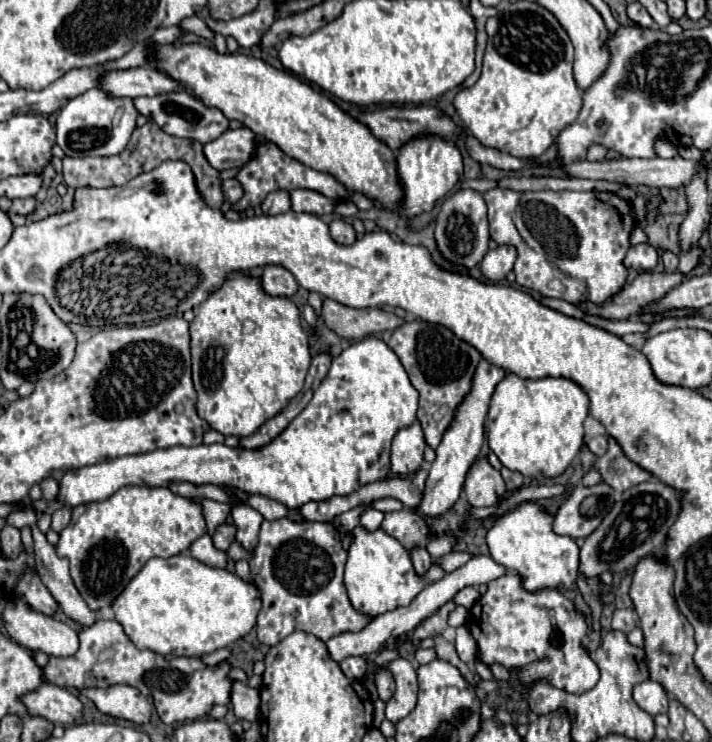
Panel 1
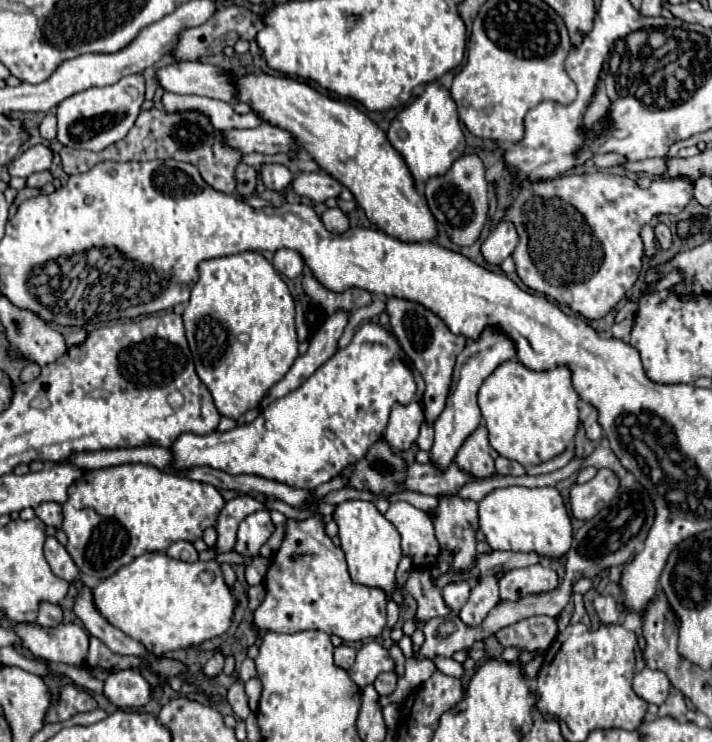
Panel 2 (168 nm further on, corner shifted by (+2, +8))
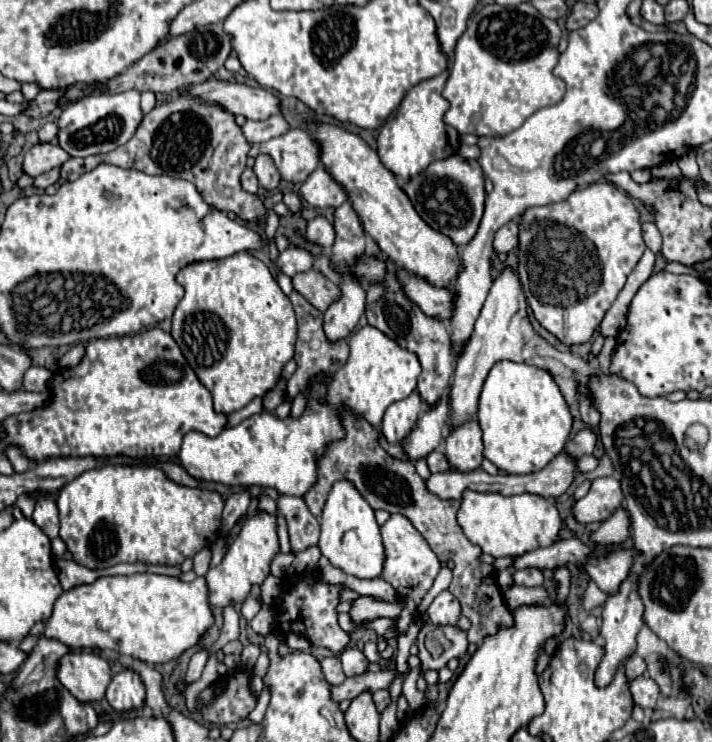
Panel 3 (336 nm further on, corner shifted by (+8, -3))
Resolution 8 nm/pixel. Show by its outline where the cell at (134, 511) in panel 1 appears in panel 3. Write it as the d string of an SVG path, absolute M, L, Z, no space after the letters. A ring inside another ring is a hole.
M105 466L87 470L69 482L57 496L57 508L61 518L59 536L73 554L73 560L89 570L103 570L119 562L181 564L185 558L193 558L197 550L215 542L223 498L217 492L173 484L159 468L153 466Z

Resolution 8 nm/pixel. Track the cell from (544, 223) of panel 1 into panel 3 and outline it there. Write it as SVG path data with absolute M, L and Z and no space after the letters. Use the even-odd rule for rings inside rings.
M597 182L571 192L565 200L547 206L529 208L523 212L519 222L519 248L517 248L517 274L523 286L527 304L543 328L555 334L563 344L589 342L593 332L599 328L605 312L623 290L627 276L633 272L637 262L647 248L641 238L641 212L633 204L625 190L613 184Z

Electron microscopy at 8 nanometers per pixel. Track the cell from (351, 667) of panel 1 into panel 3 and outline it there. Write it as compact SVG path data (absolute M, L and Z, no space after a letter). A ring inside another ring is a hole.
M329 656L329 658L325 658L325 660L321 662L321 666L323 666L323 674L325 674L325 678L327 678L329 684L337 686L337 684L343 684L343 682L345 682L347 676L343 674L341 660L339 660L337 656Z

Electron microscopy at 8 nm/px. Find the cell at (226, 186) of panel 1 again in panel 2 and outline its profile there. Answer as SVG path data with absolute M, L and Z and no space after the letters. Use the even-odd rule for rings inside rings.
M239 163L237 167L237 191L251 195L255 193L255 185L257 185L257 169L245 163Z

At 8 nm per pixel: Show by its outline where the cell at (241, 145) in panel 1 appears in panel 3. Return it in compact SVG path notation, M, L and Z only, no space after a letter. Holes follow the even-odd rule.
M289 130L261 144L251 144L249 156L267 154L273 158L279 174L287 182L303 182L319 166L319 146L313 136L303 130Z

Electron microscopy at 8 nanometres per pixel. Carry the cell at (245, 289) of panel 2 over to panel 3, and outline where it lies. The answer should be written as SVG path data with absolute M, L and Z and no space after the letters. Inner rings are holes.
M239 252L221 260L189 264L177 274L177 282L185 288L185 296L175 308L171 336L179 344L199 382L211 392L215 412L231 414L247 406L253 398L265 396L277 384L285 362L293 358L293 346L297 338L293 306L281 292L269 268L253 254Z

